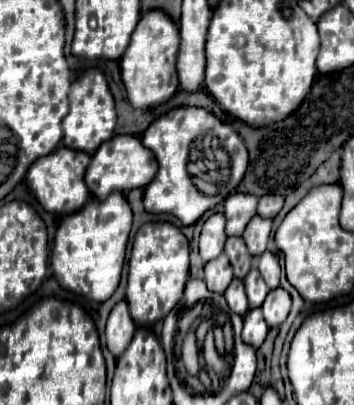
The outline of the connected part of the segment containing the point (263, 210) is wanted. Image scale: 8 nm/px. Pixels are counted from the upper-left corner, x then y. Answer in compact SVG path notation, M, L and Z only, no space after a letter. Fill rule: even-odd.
M265 194L259 198L257 214L265 218L275 218L275 214L283 208L283 196L281 194Z

